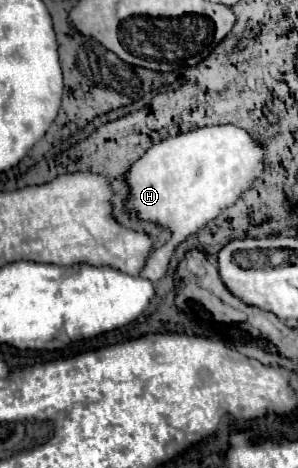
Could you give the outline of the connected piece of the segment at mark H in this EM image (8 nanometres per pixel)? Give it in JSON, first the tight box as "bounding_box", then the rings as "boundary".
{"bounding_box":[125,126,263,244],"boundary":[[[209,126],[197,128],[187,134],[179,134],[153,144],[129,170],[125,176],[129,196],[125,202],[129,218],[153,222],[169,230],[175,244],[183,242],[189,234],[197,232],[209,220],[213,220],[221,210],[231,206],[241,192],[245,192],[257,176],[263,172],[263,148],[255,144],[247,130],[237,126]]]}

